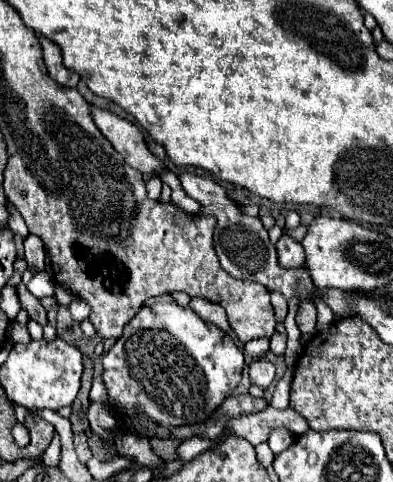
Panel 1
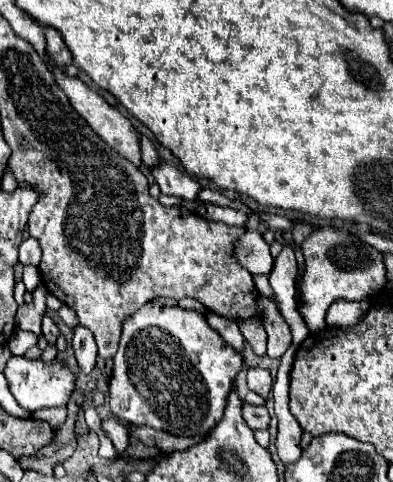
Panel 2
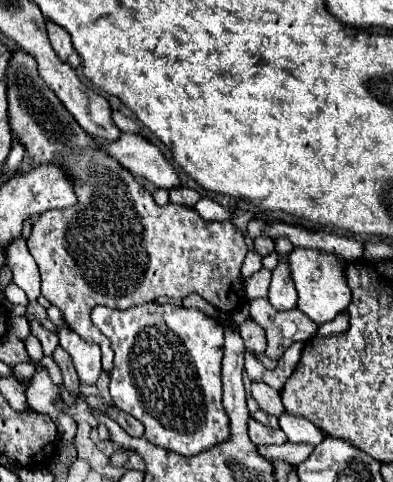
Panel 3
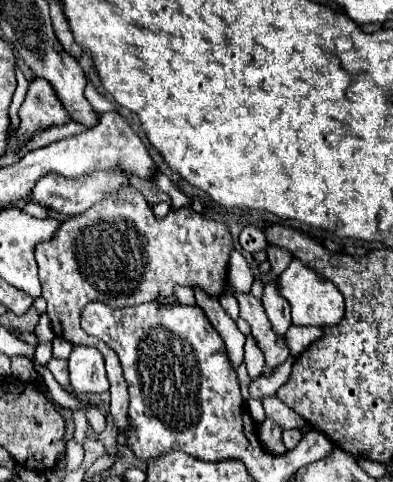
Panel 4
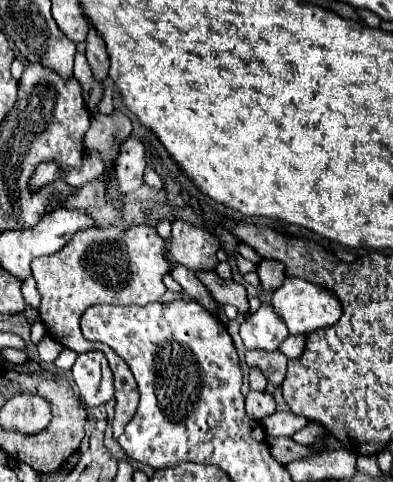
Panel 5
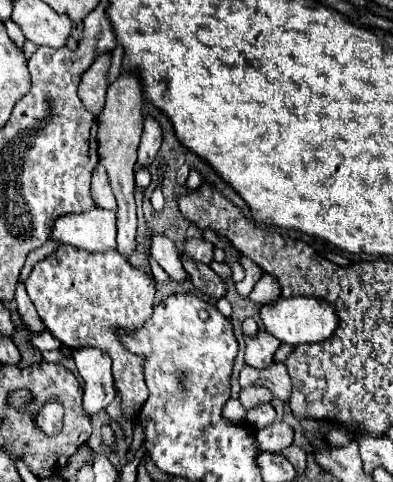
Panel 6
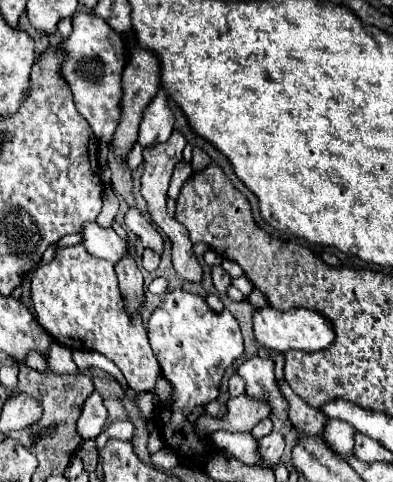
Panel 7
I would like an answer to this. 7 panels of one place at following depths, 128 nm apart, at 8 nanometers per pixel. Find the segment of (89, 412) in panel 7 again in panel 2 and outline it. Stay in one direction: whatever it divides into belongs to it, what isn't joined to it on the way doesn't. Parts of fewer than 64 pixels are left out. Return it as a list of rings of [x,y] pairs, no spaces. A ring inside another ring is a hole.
[[[76,326],[72,346],[74,346],[80,370],[84,374],[90,374],[96,364],[96,356],[98,356],[98,348],[96,348],[92,332],[88,332],[88,328],[84,328],[84,326]]]

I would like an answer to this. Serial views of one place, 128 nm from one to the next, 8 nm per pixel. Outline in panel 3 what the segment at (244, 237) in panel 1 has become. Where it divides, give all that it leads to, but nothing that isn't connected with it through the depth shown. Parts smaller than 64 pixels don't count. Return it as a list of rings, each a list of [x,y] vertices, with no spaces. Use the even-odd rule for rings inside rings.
[[[122,134],[116,142],[106,142],[100,138],[96,140],[112,158],[116,158],[124,168],[128,168],[136,178],[146,178],[156,188],[166,190],[182,186],[174,166],[146,138],[136,134]],[[248,252],[242,264],[242,276],[244,280],[248,280],[254,272],[258,272],[262,268],[262,256],[258,252]]]

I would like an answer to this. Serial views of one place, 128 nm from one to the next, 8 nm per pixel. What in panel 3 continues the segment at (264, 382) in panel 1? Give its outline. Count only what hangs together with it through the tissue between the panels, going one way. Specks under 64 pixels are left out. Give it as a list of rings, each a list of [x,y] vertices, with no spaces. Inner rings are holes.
[[[252,382],[252,398],[258,402],[258,406],[266,414],[280,416],[284,412],[284,406],[282,406],[282,400],[280,400],[280,392],[270,388],[264,382]]]

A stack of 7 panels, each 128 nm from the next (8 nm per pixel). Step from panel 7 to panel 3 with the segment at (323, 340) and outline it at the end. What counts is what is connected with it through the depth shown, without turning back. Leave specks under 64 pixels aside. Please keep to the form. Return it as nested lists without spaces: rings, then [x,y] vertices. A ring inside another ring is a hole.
[[[294,248],[288,256],[292,280],[298,290],[298,310],[302,310],[312,322],[324,324],[328,320],[334,320],[340,312],[344,312],[350,304],[350,288],[344,276],[344,268],[350,264],[356,264],[358,260],[346,260],[332,252],[320,252],[312,248]]]

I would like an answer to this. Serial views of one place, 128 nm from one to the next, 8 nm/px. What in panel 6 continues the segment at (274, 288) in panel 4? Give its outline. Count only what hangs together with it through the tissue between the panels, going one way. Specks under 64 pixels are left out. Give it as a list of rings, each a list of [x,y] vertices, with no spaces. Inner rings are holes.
[[[272,334],[244,336],[244,340],[246,340],[246,364],[250,364],[254,368],[264,368],[264,364],[272,364],[274,352],[282,344]]]

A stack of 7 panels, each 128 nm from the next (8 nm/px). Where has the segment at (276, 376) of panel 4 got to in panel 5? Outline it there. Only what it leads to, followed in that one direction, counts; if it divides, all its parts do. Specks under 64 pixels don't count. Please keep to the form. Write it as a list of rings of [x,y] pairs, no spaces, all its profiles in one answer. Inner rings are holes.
[[[262,390],[262,392],[248,392],[246,396],[246,412],[248,416],[252,416],[254,420],[262,420],[264,416],[272,414],[276,410],[276,404],[274,404],[274,398],[268,390]]]

